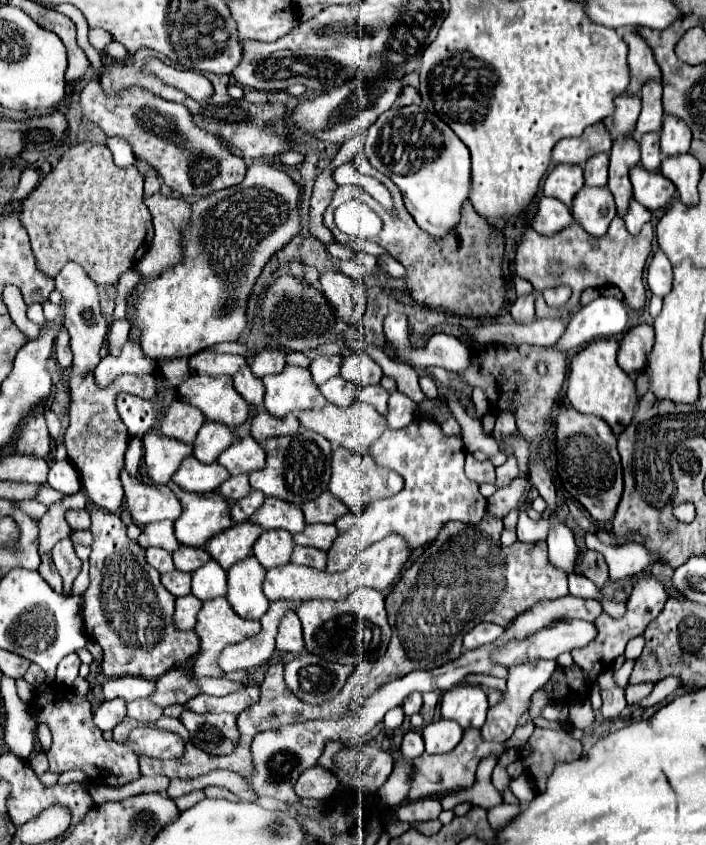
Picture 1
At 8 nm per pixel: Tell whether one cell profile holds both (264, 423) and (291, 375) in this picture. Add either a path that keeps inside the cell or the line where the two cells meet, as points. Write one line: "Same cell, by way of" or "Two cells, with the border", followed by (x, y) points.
Two cells, with the border (262, 409), (266, 412), (269, 412), (272, 416), (277, 416), (278, 418), (283, 418), (284, 416), (286, 416), (286, 414), (289, 413), (296, 414)

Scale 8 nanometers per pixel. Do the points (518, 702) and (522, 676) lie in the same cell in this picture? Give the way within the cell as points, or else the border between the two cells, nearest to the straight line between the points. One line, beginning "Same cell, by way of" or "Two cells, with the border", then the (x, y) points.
Same cell, by way of (514, 692)

